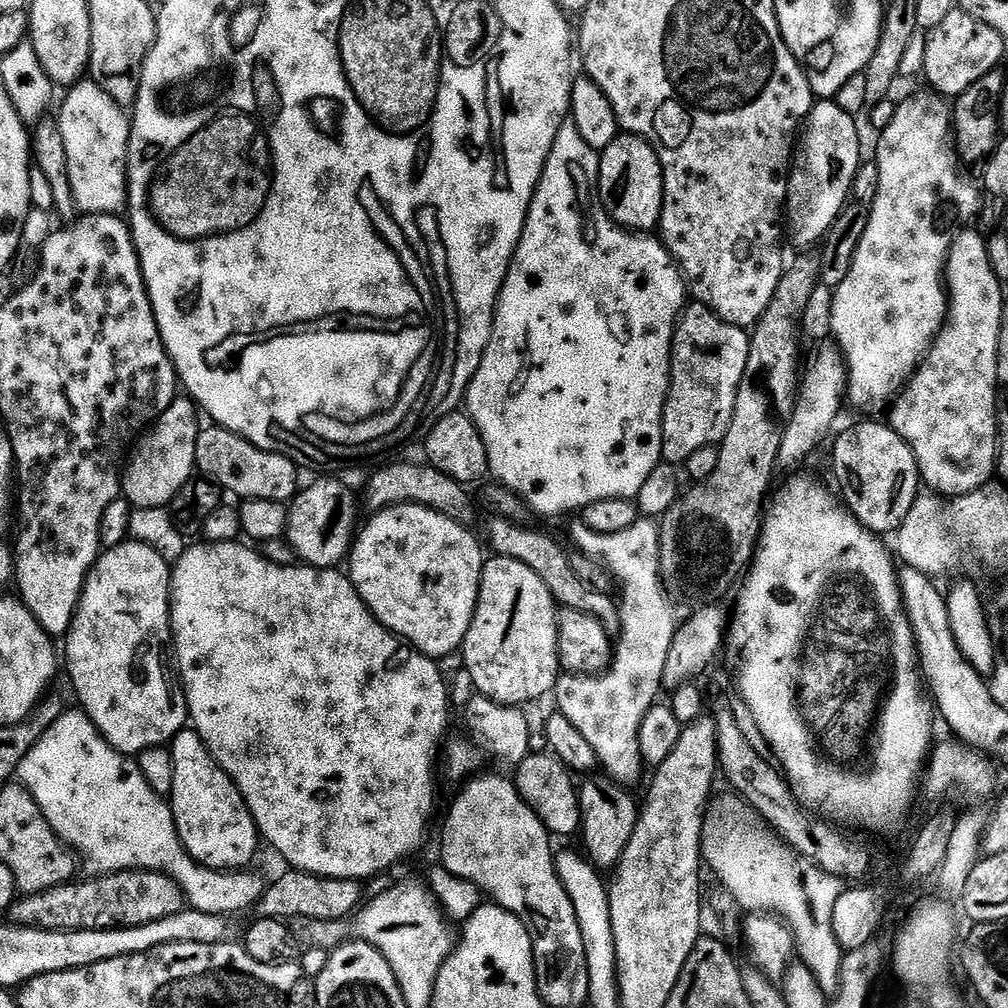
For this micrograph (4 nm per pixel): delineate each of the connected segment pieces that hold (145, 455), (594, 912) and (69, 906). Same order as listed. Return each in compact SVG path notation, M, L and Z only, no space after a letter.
M184 394L177 395L172 405L151 425L150 431L139 437L136 453L134 448L122 472L122 496L132 503L133 509L168 508L178 490L193 479L197 471L196 443L202 427L201 421L196 421L196 412L195 400Z
M560 851L556 857L556 874L563 884L566 894L574 904L575 916L582 930L583 945L586 946L587 974L590 976L589 1001L612 1002L619 1001L617 986L617 950L614 946L612 923L609 916L609 896L605 881L601 881L599 871L587 857L579 851Z
M111 872L108 876L83 879L17 899L10 909L11 923L26 928L63 932L133 928L146 926L181 912L186 904L184 892L164 872Z

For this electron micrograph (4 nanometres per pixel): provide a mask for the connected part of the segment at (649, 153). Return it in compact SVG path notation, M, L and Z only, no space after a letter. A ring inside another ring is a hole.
M621 134L600 152L600 200L621 228L647 233L660 223L664 175L655 148L640 136Z

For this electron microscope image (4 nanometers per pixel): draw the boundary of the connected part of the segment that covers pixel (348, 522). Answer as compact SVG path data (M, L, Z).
M322 478L308 487L305 485L292 498L285 537L295 550L297 559L305 565L311 568L336 568L351 551L357 520L356 504L345 484L334 478Z

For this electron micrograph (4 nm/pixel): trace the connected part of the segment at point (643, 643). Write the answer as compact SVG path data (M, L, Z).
M641 518L636 521L634 526L630 526L630 530L622 530L618 534L602 534L601 532L595 532L590 525L577 522L572 528L572 540L581 548L583 555L585 557L591 558L593 561L605 564L606 567L612 571L612 576L614 579L620 583L620 592L624 597L619 597L618 609L620 612L620 631L618 633L618 639L614 644L614 655L610 661L610 667L599 673L599 674L564 674L561 675L560 679L556 682L556 687L554 689L554 697L556 696L555 706L558 712L565 715L566 718L570 720L578 728L580 734L583 738L586 738L587 742L590 742L590 747L594 750L594 754L597 755L599 760L599 767L603 769L605 773L611 779L615 780L618 784L623 784L625 786L633 786L640 780L640 775L646 771L646 765L642 754L640 753L640 731L642 730L642 718L646 718L646 714L652 709L652 707L661 699L660 692L664 688L664 683L662 682L662 674L666 670L666 654L670 654L670 642L674 638L678 627L678 619L676 620L676 612L672 609L672 600L670 597L664 593L664 588L666 589L666 580L662 575L662 549L661 549L661 539L662 539L662 528L659 528L657 521L652 518Z

